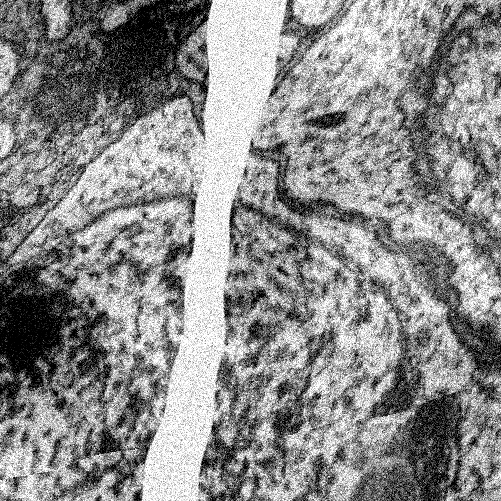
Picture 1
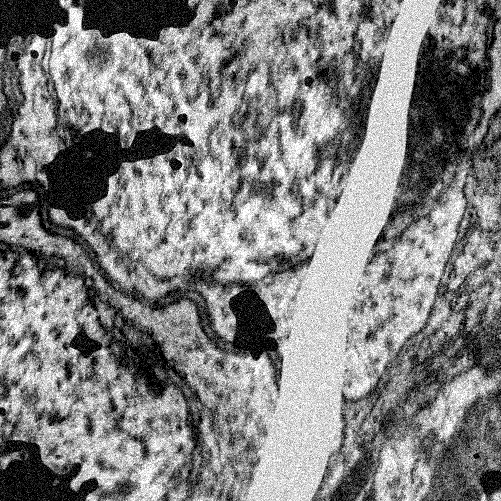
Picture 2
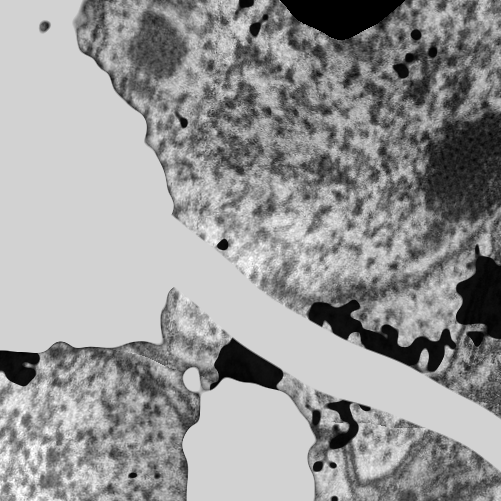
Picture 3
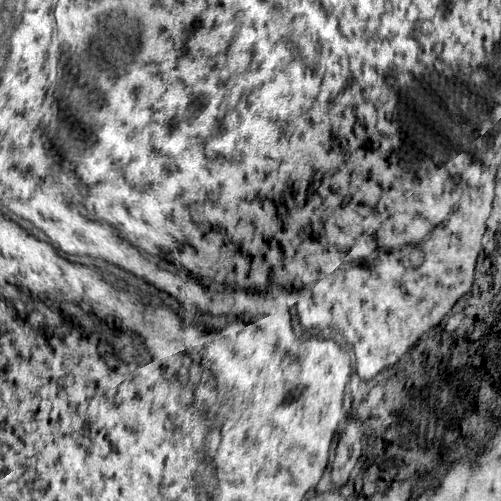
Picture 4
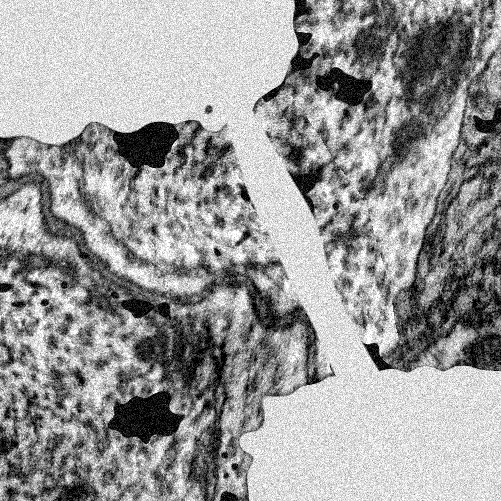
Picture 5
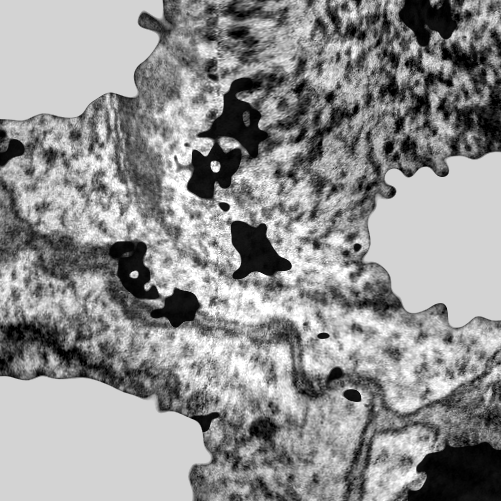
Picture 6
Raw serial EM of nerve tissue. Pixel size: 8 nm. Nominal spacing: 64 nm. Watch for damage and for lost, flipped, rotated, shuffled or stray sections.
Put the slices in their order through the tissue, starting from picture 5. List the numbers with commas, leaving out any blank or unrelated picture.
5, 2, 3, 4, 1, 6

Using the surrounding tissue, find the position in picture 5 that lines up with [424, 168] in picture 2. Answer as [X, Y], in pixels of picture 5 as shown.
[427, 96]

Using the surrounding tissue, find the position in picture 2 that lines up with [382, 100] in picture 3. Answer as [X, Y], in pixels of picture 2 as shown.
[300, 27]

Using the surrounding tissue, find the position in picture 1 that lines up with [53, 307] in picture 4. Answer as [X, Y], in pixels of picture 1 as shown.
[494, 266]

